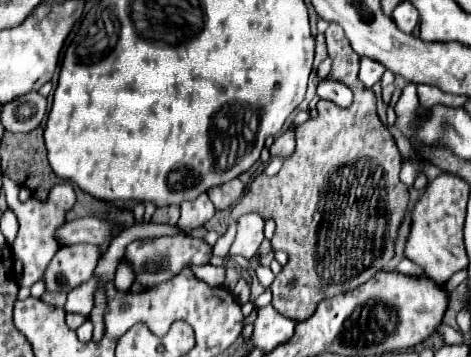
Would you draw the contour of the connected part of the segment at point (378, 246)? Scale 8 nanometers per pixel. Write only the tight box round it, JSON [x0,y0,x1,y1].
[207,23,409,321]

